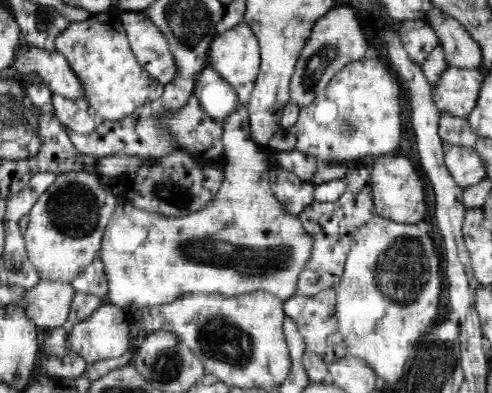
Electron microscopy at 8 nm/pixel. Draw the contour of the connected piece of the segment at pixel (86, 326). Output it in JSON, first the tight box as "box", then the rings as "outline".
{"box":[70,301,131,365],"outline":[[[104,301],[89,318],[76,324],[70,331],[70,354],[77,353],[77,355],[81,355],[89,365],[105,359],[122,357],[131,347],[128,326],[128,318],[125,311],[112,303]]]}

